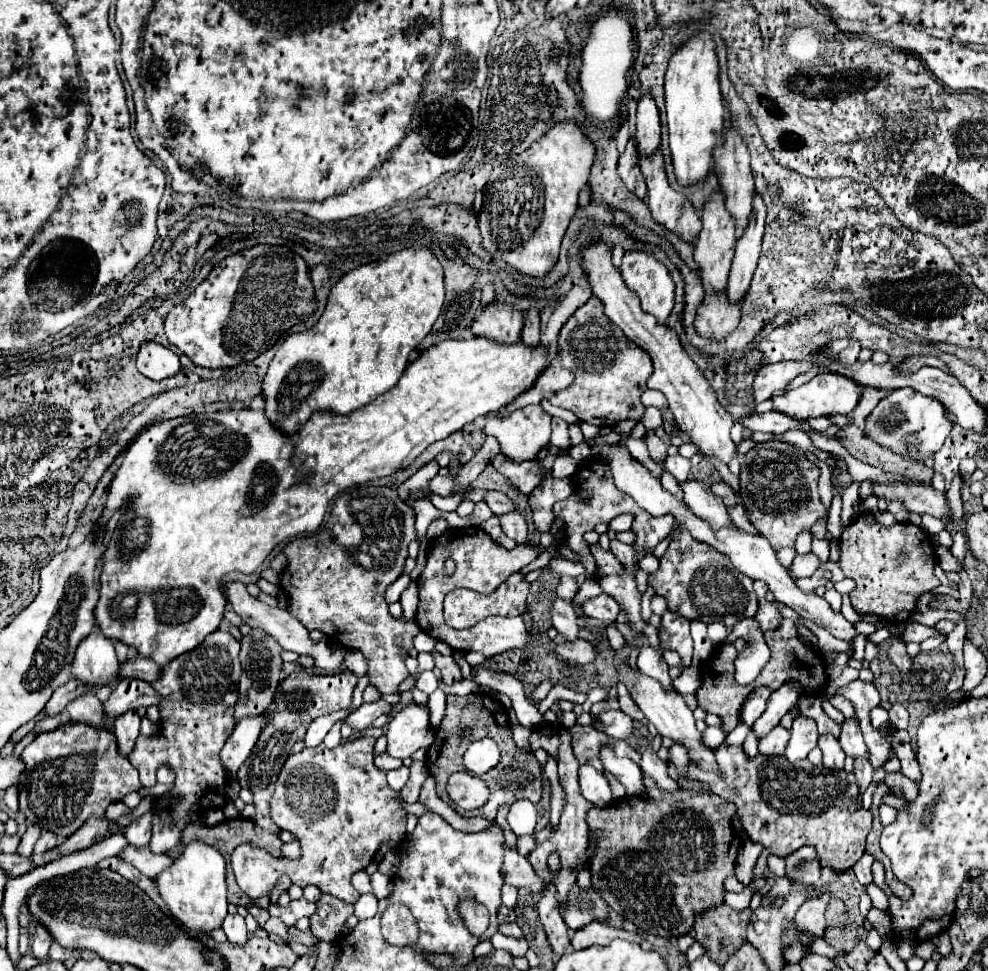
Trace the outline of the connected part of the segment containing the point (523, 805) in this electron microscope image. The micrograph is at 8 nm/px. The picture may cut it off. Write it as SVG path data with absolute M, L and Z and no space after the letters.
M518 800L510 806L508 824L516 836L532 836L536 826L536 806L528 800Z

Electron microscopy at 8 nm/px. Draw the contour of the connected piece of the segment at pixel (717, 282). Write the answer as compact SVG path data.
M716 192L706 206L702 208L702 230L698 234L698 240L694 244L694 260L700 270L702 286L704 292L724 292L726 282L728 282L728 272L734 256L734 246L736 246L736 236L734 236L734 220L724 208L724 196L722 192Z

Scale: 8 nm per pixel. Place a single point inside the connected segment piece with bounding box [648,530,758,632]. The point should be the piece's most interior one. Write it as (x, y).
(700, 583)

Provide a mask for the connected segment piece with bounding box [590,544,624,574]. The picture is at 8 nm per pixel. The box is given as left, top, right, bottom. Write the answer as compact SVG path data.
M594 544L594 546L590 546L590 548L592 548L592 554L594 554L594 558L596 558L598 568L600 568L604 574L622 574L624 566L614 558L612 552L602 550L598 544Z

